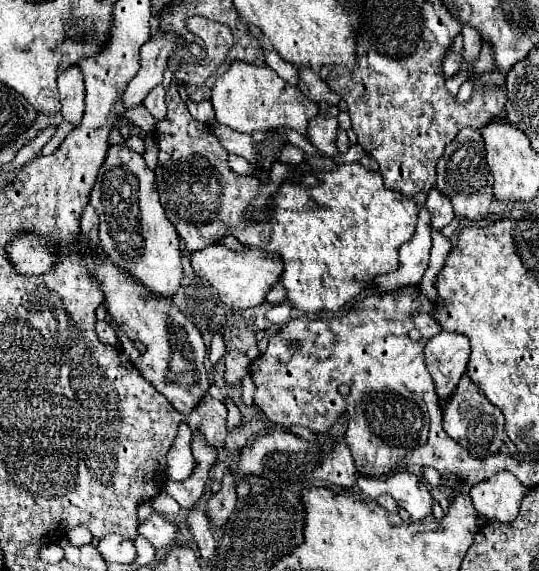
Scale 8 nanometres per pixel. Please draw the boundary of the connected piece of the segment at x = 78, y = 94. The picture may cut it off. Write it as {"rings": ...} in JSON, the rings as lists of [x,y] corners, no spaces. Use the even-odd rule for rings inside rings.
{"rings":[[[71,66],[59,76],[57,88],[61,94],[63,120],[77,124],[85,112],[85,84],[83,84],[83,74],[79,72],[79,66]]]}

